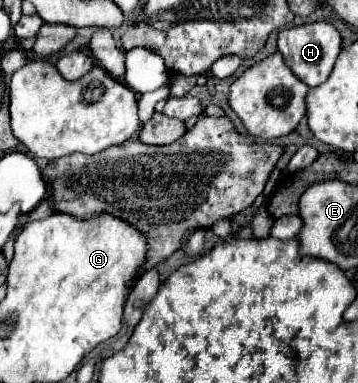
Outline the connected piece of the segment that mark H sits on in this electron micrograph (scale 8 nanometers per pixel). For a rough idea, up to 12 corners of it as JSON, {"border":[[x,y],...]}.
{"border":[[328,22],[284,28],[278,52],[310,88],[328,80],[342,36]]}

